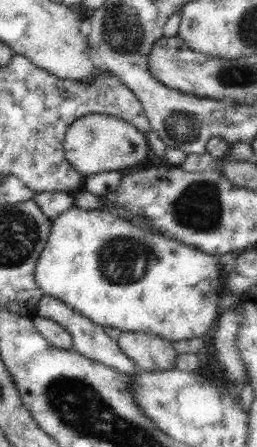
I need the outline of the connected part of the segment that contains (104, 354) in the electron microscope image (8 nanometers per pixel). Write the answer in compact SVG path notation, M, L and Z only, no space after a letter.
M44 294L38 300L35 315L46 317L65 327L66 331L70 332L73 341L71 349L81 353L86 359L93 359L106 367L113 367L116 371L121 371L122 373L133 373L138 369L137 365L122 351L118 342L104 332L103 326L74 311L65 303L62 303L61 299L58 300L51 295Z

